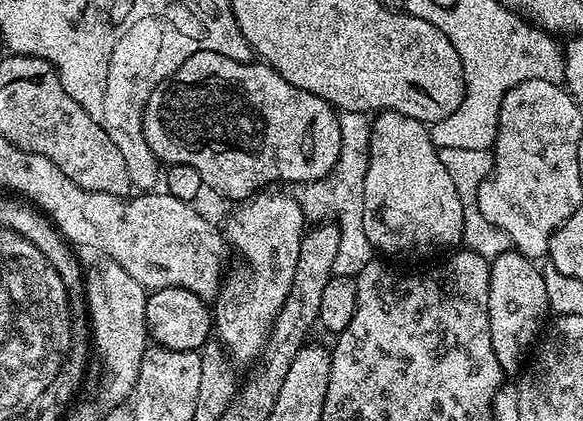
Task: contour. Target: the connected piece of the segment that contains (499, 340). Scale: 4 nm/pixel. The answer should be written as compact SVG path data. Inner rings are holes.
M514 249L502 251L496 259L490 260L489 266L489 329L493 353L497 353L503 371L515 373L524 366L529 352L536 346L545 327L543 318L549 315L545 281L542 270Z

